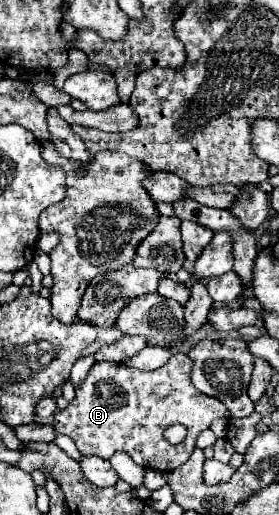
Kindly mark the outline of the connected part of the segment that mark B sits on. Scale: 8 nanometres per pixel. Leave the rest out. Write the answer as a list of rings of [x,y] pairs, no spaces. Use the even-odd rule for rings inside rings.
[[[185,354],[171,356],[163,368],[153,372],[115,362],[95,362],[85,380],[75,386],[75,398],[65,410],[53,416],[53,426],[57,434],[69,436],[83,456],[109,460],[121,450],[143,468],[171,472],[191,456],[199,432],[207,430],[215,418],[231,418],[219,400],[199,392],[191,384],[189,372],[191,360]],[[173,422],[187,426],[187,438],[177,446],[163,438],[165,428]]]

